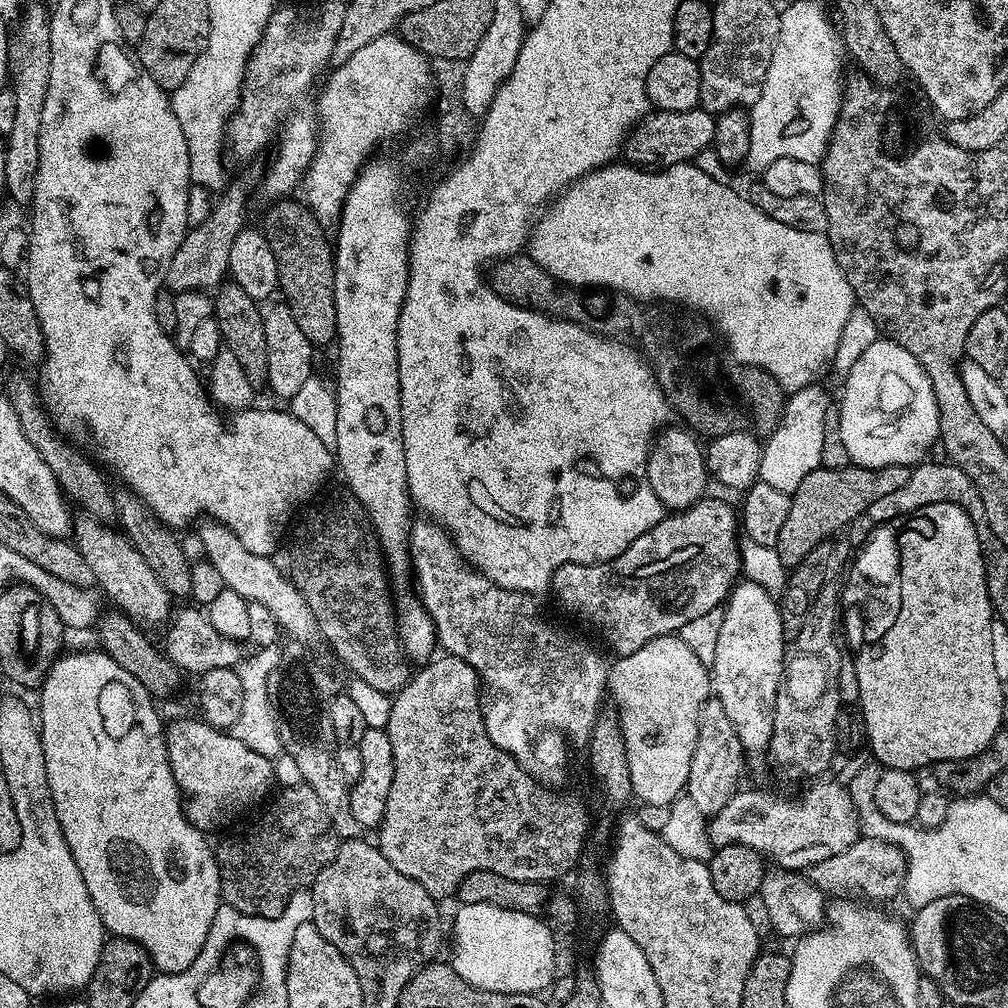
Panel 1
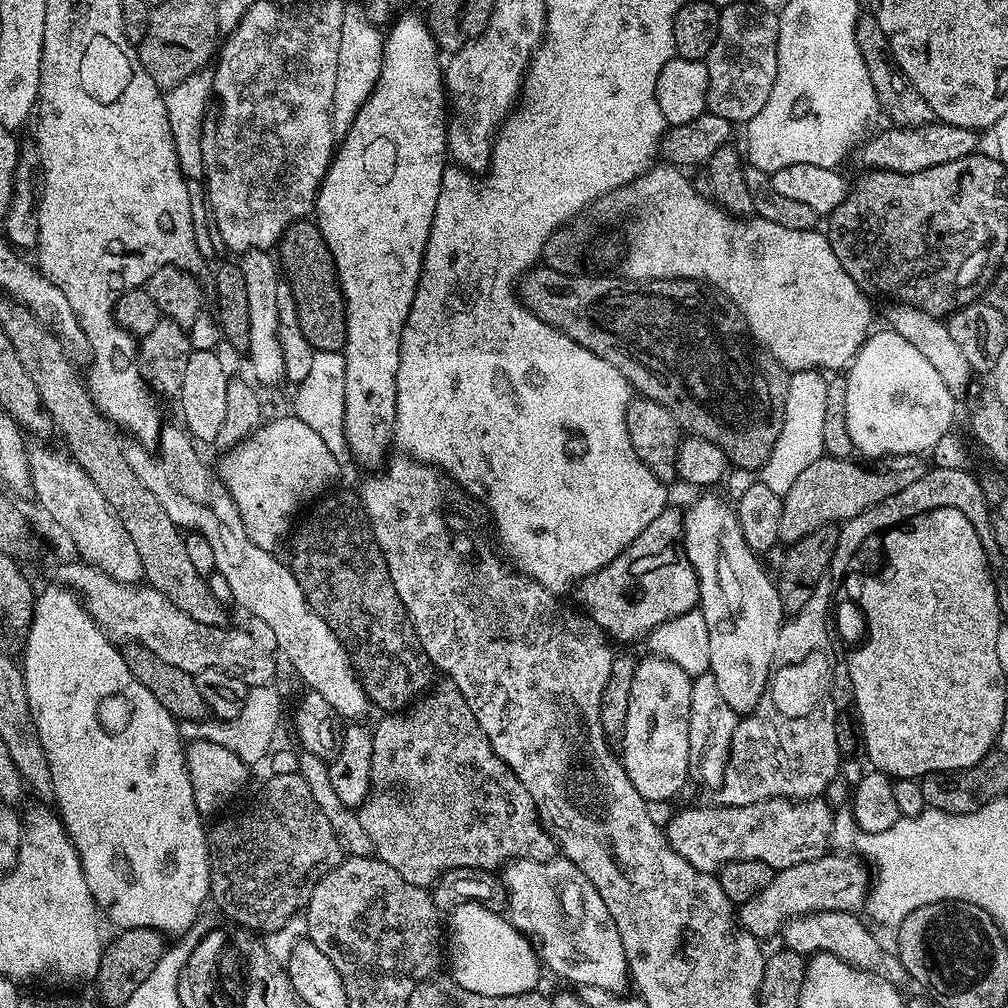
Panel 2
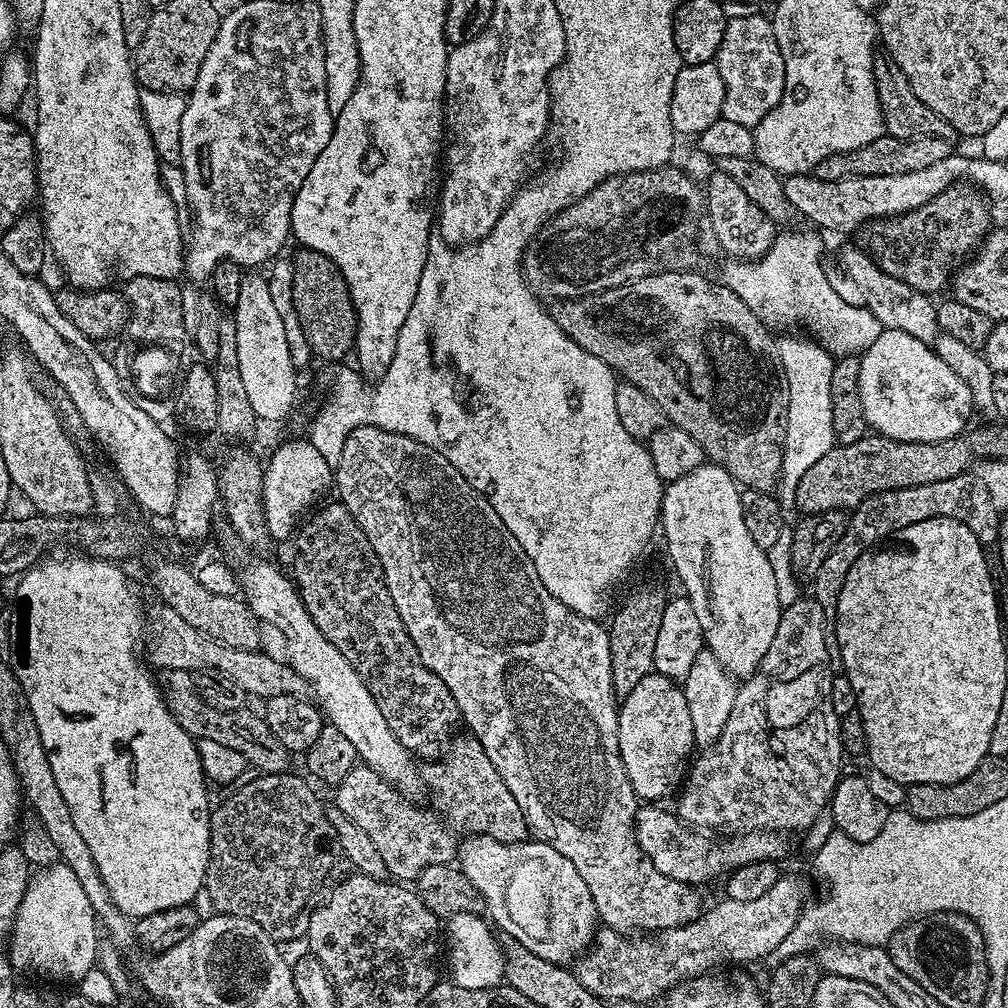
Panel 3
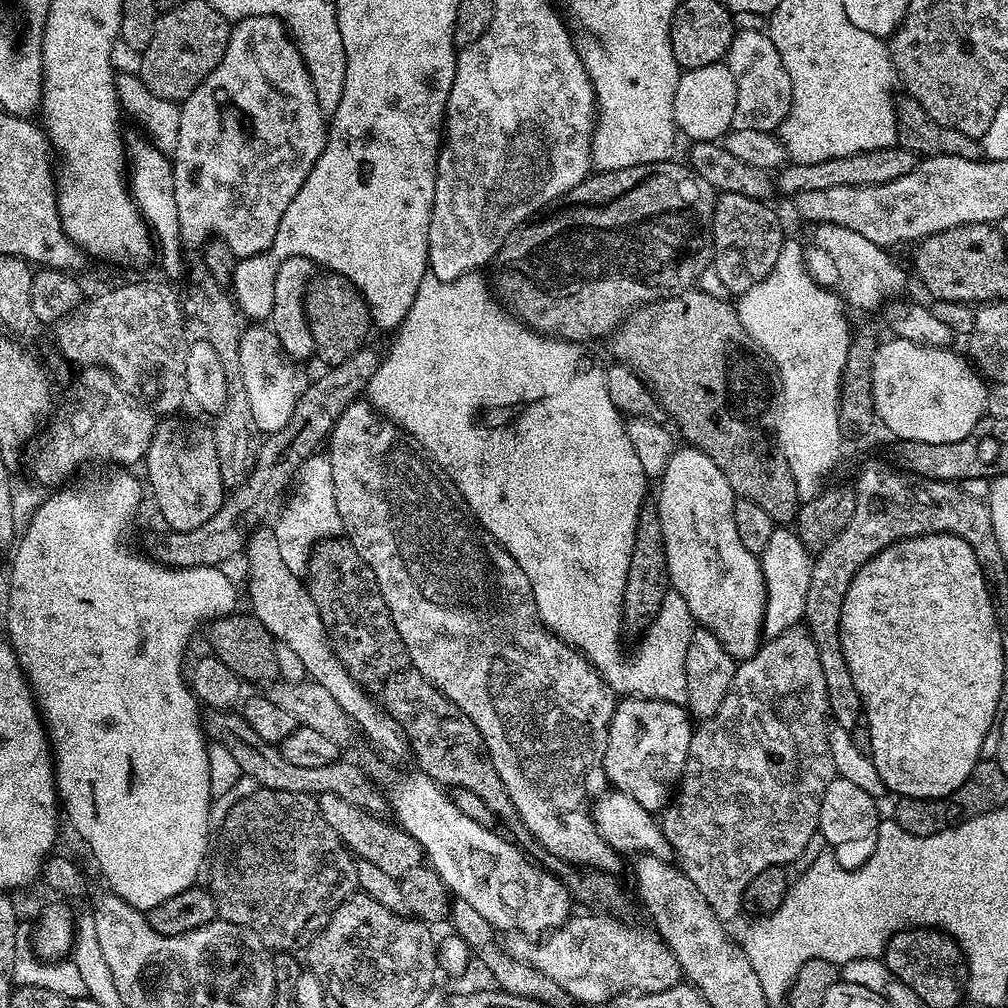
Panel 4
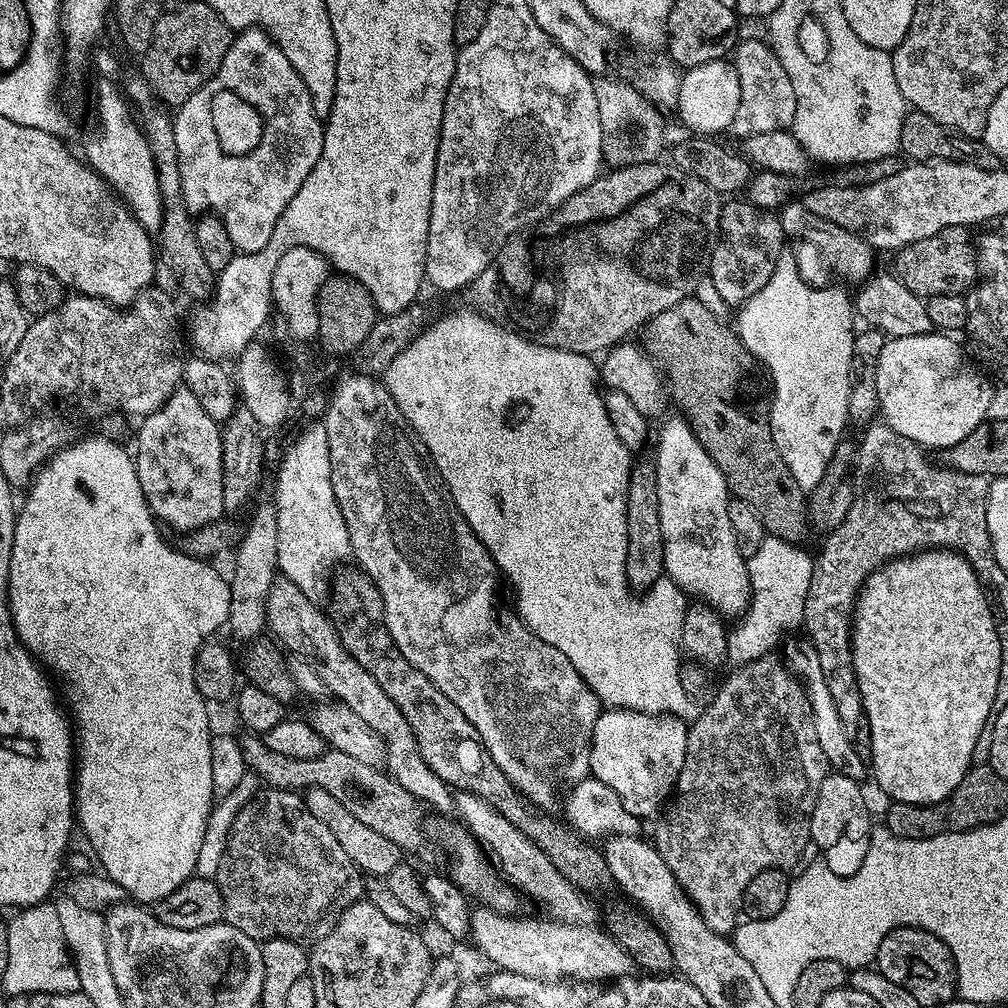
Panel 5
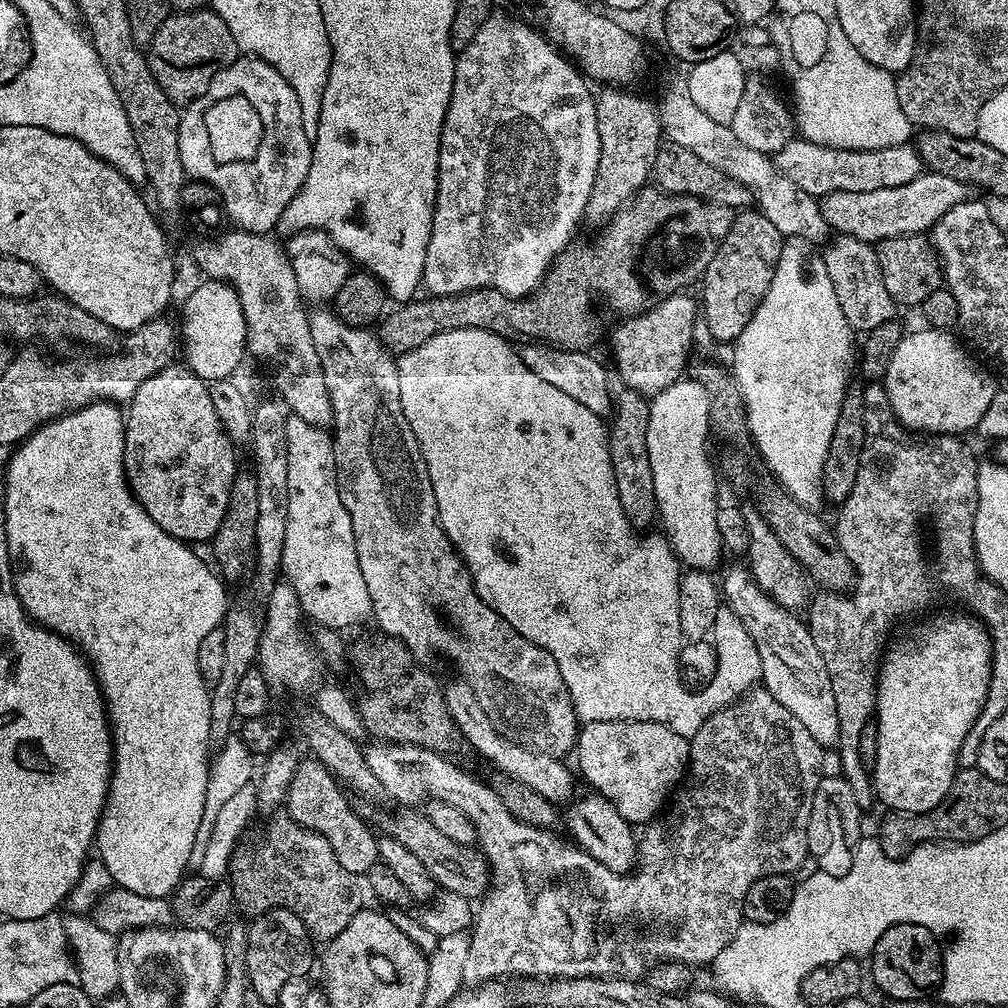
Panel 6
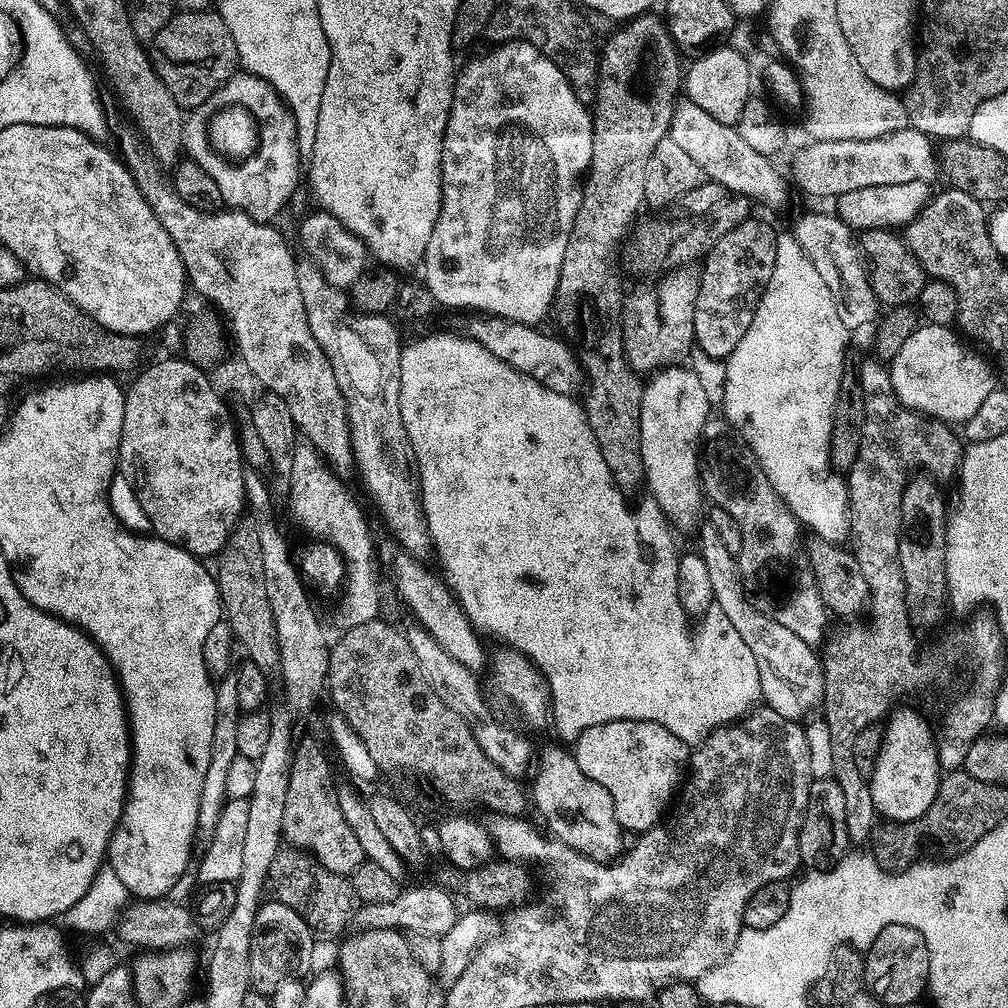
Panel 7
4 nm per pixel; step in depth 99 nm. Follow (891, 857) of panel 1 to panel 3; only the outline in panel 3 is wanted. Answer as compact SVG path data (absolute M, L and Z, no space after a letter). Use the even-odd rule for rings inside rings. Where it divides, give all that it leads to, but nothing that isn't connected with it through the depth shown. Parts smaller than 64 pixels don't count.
M786 874L770 886L768 893L754 898L751 902L722 898L714 908L701 913L694 922L683 924L681 927L667 928L653 938L631 938L625 933L603 927L597 931L591 947L575 963L574 971L579 982L605 1002L624 1000L651 1003L655 1001L654 998L663 997L669 989L684 980L707 975L714 970L712 968L726 964L729 960L752 962L766 956L771 957L797 924L800 909L804 906L803 898L803 882Z

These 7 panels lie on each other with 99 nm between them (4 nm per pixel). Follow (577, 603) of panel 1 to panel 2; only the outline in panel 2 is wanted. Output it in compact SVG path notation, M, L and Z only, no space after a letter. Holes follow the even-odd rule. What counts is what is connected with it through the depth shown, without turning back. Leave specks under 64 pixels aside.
M666 506L618 558L579 581L579 607L605 636L628 646L631 640L640 640L644 635L645 639L655 632L662 622L678 618L699 605L698 578L682 547L683 527L684 512Z

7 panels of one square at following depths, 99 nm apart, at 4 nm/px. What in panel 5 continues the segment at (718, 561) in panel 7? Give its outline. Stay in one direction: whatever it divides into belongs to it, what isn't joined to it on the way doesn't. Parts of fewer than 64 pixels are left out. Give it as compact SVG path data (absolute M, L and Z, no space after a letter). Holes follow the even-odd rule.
M800 638L800 640L790 641L785 646L784 652L788 655L787 667L802 681L804 693L808 696L808 705L812 707L814 734L818 734L818 746L822 746L822 754L828 759L829 769L835 770L841 776L849 776L854 781L863 781L864 772L866 776L866 762L858 758L858 750L853 737L838 719L838 709L834 706L834 698L830 698L826 678L822 678L822 666L818 663L818 650L814 650L814 646L807 638Z

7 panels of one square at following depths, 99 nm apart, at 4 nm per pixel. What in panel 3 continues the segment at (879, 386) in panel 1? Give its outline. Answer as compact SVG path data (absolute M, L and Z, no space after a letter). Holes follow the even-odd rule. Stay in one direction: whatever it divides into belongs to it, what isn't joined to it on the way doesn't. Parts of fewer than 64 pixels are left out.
M883 329L878 334L878 338L874 338L874 346L870 346L862 353L860 356L858 386L860 387L860 397L862 398L862 410L866 414L866 422L869 429L873 433L881 436L889 436L895 440L905 440L906 442L938 442L939 440L949 440L965 431L970 424L968 419L974 416L972 395L966 386L966 382L962 378L958 378L958 374L954 374L954 370L950 370L950 366L946 366L946 362L942 362L942 358L938 358L935 347L923 344L918 338L910 338L910 334L906 334L902 330Z

